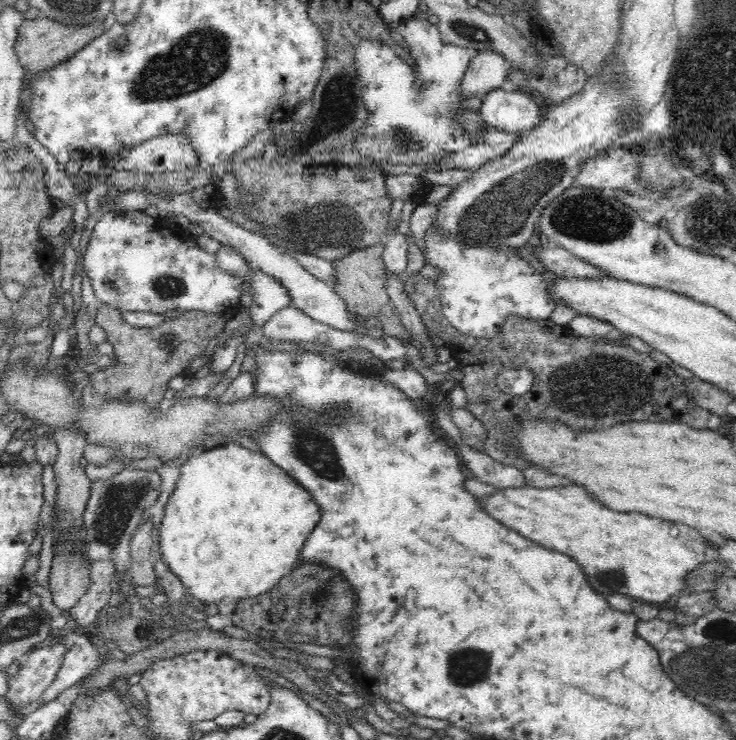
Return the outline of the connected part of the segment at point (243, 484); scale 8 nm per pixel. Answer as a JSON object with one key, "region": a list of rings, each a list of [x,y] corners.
{"region":[[[230,442],[226,445],[214,446],[204,452],[190,457],[180,468],[180,478],[176,482],[174,492],[170,495],[165,506],[164,516],[159,530],[159,556],[165,560],[170,572],[173,572],[186,588],[186,594],[190,594],[191,598],[201,602],[204,605],[218,604],[222,600],[229,601],[234,598],[234,601],[248,598],[252,599],[255,596],[268,592],[273,586],[276,586],[284,576],[290,574],[296,568],[298,556],[300,556],[300,546],[304,546],[306,538],[310,536],[310,532],[316,528],[318,520],[320,520],[320,508],[318,503],[312,500],[311,494],[302,488],[294,478],[290,478],[282,468],[274,466],[268,458],[264,458],[262,454],[251,451],[248,448],[242,447],[238,443]]]}

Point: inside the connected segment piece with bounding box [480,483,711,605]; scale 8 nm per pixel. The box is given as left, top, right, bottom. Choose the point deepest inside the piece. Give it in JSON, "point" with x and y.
{"point":[630,553]}

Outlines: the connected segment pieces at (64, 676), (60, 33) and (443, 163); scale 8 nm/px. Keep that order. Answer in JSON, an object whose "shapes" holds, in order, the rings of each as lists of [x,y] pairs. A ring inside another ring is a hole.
{"shapes":[[[[73,631],[62,634],[66,645],[64,662],[56,674],[56,680],[48,686],[48,690],[40,698],[40,706],[58,698],[61,692],[78,681],[93,673],[104,662],[101,655],[85,635],[78,635]]],[[[44,16],[24,19],[18,29],[14,50],[23,69],[30,70],[34,74],[34,81],[31,84],[35,84],[35,76],[40,72],[54,68],[56,64],[72,58],[81,48],[100,36],[114,20],[113,17],[107,17],[102,22],[92,22],[92,24],[84,24],[84,26],[68,26]]],[[[488,126],[485,132],[480,133],[480,135],[474,139],[474,143],[472,144],[472,146],[468,146],[468,148],[465,148],[464,150],[455,153],[447,154],[440,160],[437,160],[436,162],[432,162],[427,165],[428,168],[431,164],[435,164],[436,166],[439,165],[443,169],[462,168],[475,171],[479,169],[479,166],[481,164],[487,163],[489,160],[495,159],[496,157],[505,155],[505,152],[509,151],[509,148],[512,148],[512,146],[516,146],[518,138],[520,138],[519,133],[509,133]]]]}

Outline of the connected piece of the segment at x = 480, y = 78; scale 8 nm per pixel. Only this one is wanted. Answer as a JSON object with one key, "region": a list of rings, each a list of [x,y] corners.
{"region":[[[480,50],[470,61],[467,71],[459,84],[463,98],[482,96],[504,84],[510,63],[500,53]]]}

